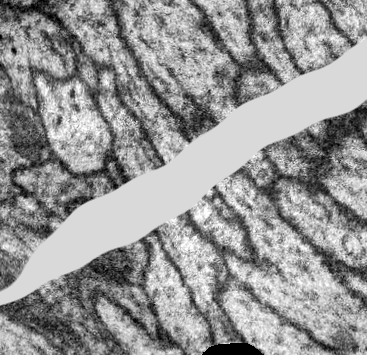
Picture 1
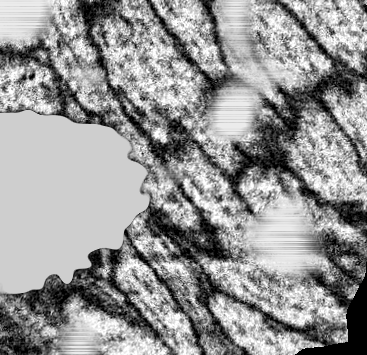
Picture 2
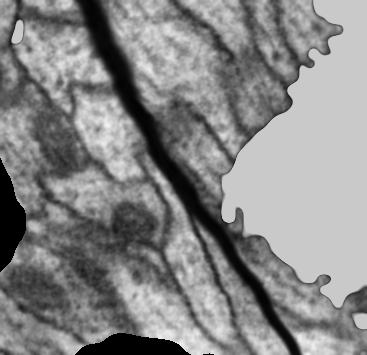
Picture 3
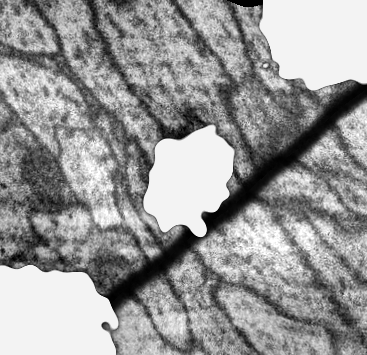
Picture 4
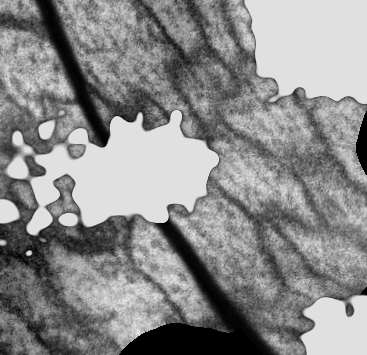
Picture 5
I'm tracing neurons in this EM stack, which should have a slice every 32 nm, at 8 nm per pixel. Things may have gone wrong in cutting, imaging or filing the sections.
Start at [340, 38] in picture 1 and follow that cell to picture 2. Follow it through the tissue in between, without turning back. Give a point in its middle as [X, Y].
[294, 61]

